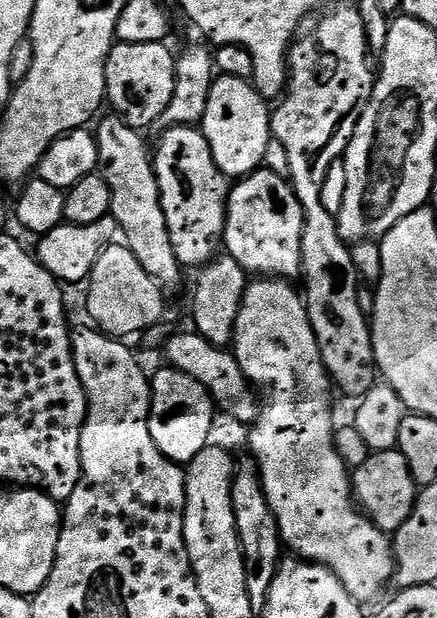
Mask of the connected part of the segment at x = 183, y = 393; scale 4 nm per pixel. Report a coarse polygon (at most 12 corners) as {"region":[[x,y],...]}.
{"region":[[172,366],[151,376],[155,446],[185,466],[210,443],[209,391]]}

